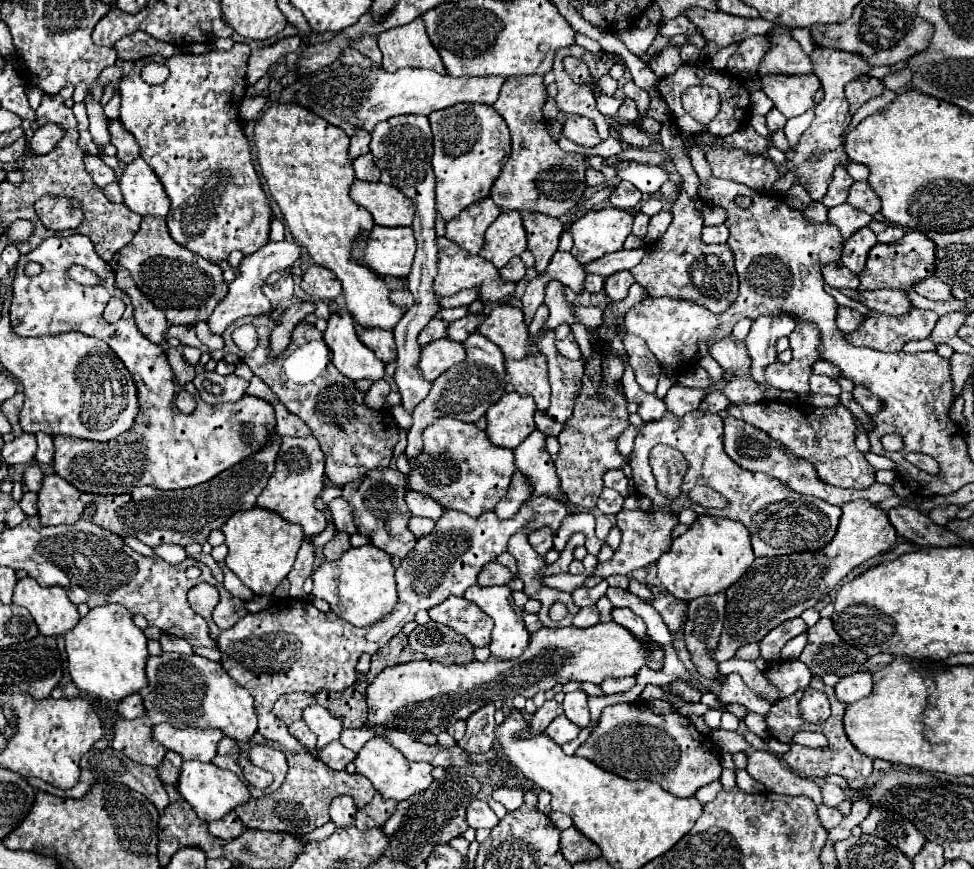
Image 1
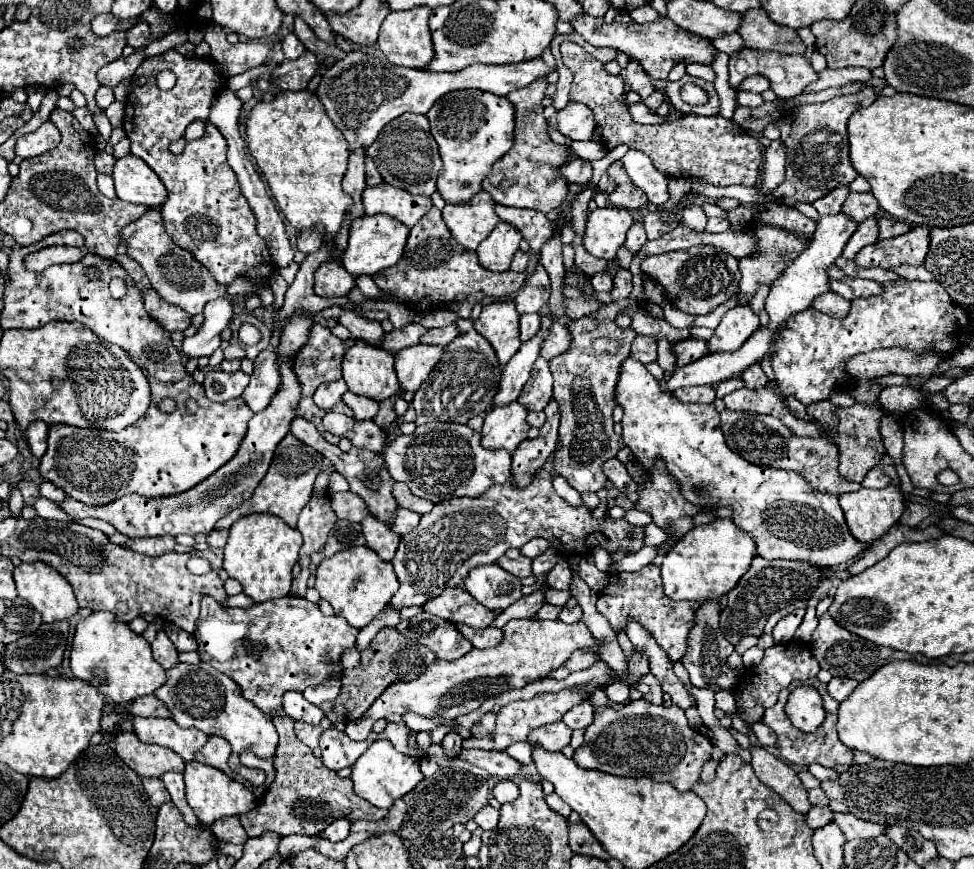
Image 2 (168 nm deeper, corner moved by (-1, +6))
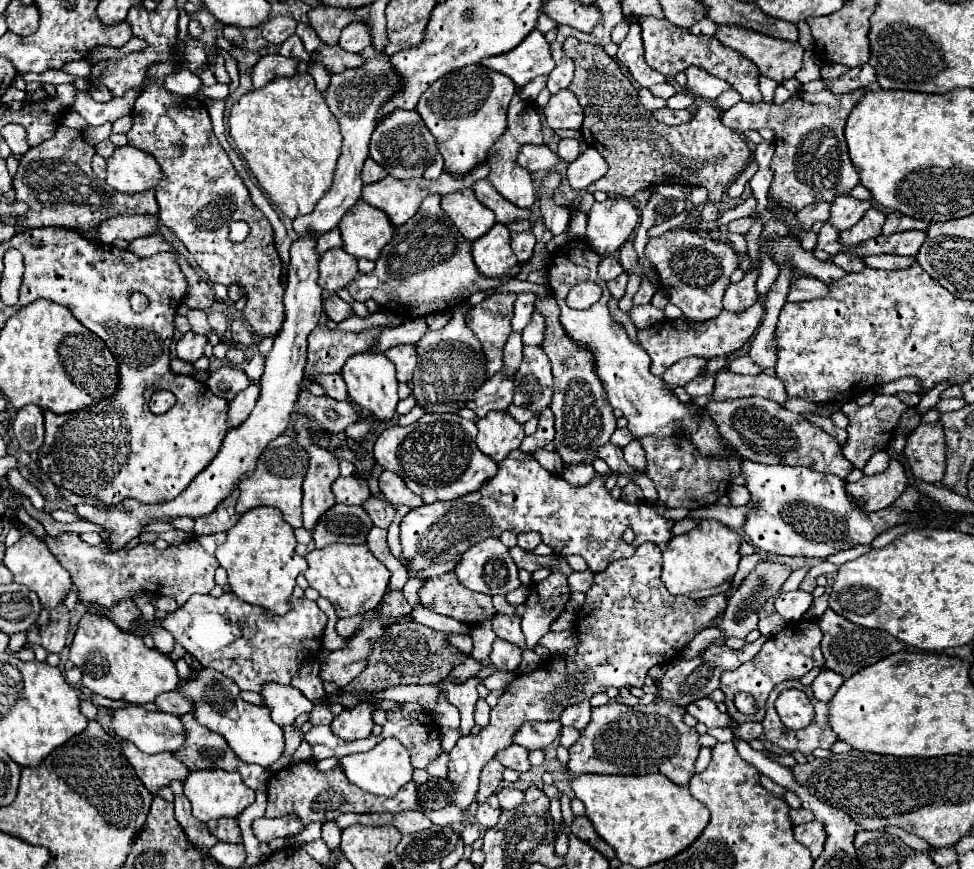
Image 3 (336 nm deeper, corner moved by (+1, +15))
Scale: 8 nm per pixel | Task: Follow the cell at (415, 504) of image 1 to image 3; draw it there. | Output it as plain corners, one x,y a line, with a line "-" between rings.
391,471
381,473
379,489
383,491
385,499
393,505
407,505
411,509
423,505
423,501
419,501
419,497
415,497
415,493
411,493
411,489
407,489
407,485

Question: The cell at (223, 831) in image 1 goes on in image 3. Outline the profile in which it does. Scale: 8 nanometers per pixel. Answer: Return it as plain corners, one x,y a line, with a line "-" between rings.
223,817
223,821
209,821
207,827
219,841
227,841
227,843
241,843
243,841
237,821
231,821
229,817

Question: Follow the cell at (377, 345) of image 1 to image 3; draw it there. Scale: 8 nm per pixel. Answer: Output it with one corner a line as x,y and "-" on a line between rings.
325,295
325,301
323,301
323,307
325,307
325,313
329,319
333,319
335,323
341,323
345,321
347,317
353,315
353,309
349,303
345,303
341,297
337,295

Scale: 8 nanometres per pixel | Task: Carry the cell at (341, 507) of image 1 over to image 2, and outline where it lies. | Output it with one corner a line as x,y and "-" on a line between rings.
353,492
331,494
331,506
333,506
337,518
343,518
349,522
361,522
369,514
361,496
357,496

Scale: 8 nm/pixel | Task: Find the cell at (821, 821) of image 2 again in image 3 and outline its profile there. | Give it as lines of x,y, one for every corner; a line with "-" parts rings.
791,809
791,821
795,823
795,825
801,825
801,823
809,823
809,821
813,821
815,819
815,815
809,811
809,809

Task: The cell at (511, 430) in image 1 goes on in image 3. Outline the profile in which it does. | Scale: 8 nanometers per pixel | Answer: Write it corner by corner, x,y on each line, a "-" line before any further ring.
507,411
487,413
487,417
477,421
477,429
477,447
497,463
517,449
525,437
523,425
517,423

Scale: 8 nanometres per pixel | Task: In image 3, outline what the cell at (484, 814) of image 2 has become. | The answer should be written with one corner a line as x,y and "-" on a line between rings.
479,805
479,809
477,809
477,813
475,813
475,817
477,817
477,821
485,827
485,829
489,829
489,827
495,827
497,825
497,821
499,821
499,809
493,809
493,807
489,807
489,805

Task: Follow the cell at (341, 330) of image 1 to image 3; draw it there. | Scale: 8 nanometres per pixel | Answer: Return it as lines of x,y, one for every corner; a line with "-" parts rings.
357,353
351,359
345,361
343,369
341,369
343,381
347,383
349,389
349,397
353,403
357,403
363,409
369,409
375,419
387,421
393,417
395,407
397,407
397,377
395,377
395,365
391,361
387,361
387,357
383,353

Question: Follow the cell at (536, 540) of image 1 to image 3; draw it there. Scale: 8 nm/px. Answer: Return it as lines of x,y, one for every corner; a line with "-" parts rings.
531,531
531,533
519,533
519,535
517,535
517,545
519,545
521,549
533,551
539,543
541,543
541,537
539,537
539,533
535,533
535,531

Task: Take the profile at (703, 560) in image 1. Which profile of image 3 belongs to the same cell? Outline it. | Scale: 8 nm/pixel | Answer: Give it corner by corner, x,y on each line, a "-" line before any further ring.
715,519
699,521
695,529
685,535
671,537
663,551
663,583
671,595
685,595
691,599
701,599
717,593
727,593
737,565
741,561
739,547
743,543
741,533
723,525

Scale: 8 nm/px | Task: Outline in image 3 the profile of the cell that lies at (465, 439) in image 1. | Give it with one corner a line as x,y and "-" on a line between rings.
425,413
407,427
387,427
375,441
373,455
383,469
397,473
425,503
451,501
477,491
495,477
499,469
497,463
475,445
475,423
455,413

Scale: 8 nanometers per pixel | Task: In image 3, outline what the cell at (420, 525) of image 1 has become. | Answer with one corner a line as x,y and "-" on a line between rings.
367,499
365,503
363,503
363,507
365,507
365,511
369,513
369,517
371,517
371,521
373,521
373,525
377,525
377,527
381,527
381,529
389,529
389,525
393,523
393,519
395,519
395,507
389,503
389,501
383,501
383,499

